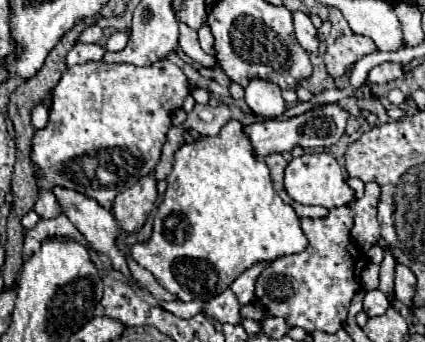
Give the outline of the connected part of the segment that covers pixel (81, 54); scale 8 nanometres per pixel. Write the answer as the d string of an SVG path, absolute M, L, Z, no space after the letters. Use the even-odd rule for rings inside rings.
M77 42L69 54L67 54L67 66L75 66L75 64L85 64L91 60L101 60L105 54L105 50L99 44L81 44Z

